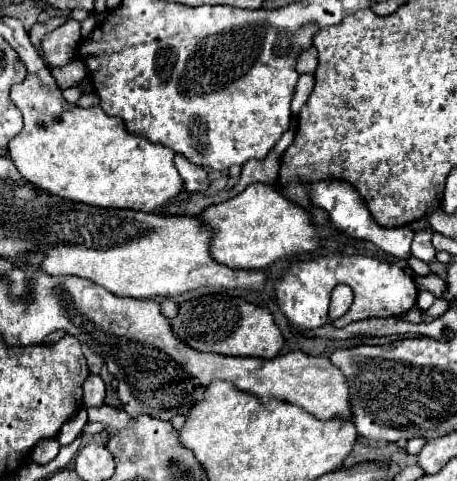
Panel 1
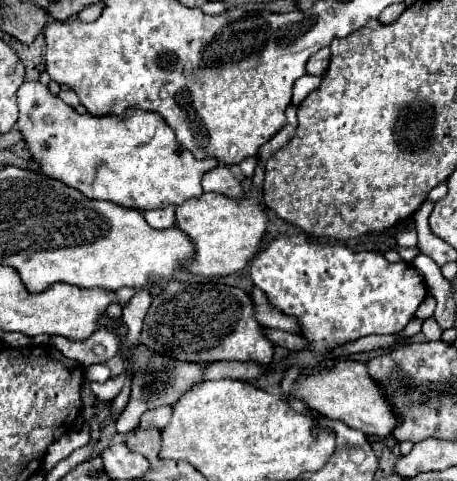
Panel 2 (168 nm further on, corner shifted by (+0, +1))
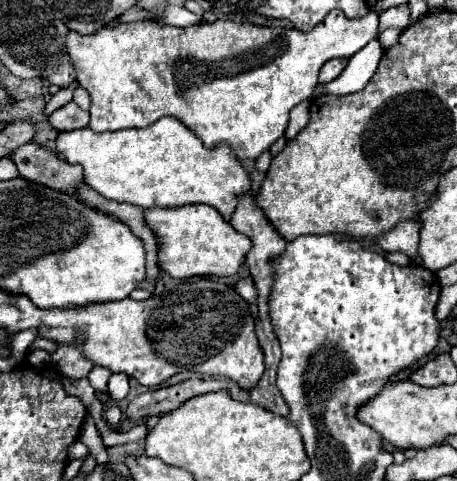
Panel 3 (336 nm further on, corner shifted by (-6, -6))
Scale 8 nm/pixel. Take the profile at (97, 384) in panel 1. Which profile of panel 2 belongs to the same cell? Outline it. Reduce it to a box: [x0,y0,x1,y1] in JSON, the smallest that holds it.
[88,365,110,383]

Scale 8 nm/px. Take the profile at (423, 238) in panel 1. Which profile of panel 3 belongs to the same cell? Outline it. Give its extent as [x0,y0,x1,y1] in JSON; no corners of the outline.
[380,220,420,260]

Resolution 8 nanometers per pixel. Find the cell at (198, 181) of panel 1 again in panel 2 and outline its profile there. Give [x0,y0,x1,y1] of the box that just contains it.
[202,165,244,199]

